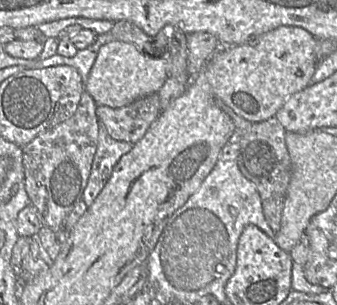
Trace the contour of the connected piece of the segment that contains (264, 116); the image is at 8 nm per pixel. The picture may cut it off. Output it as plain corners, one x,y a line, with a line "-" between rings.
283,25
248,43
221,46
204,72
214,94
237,115
261,122
274,117
292,94
310,85
319,64
317,46
317,39
307,30

